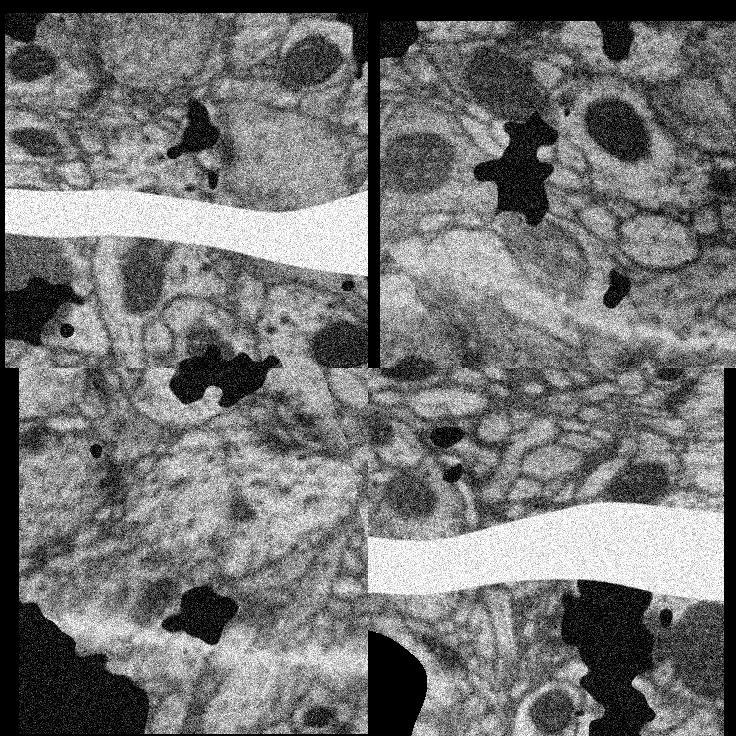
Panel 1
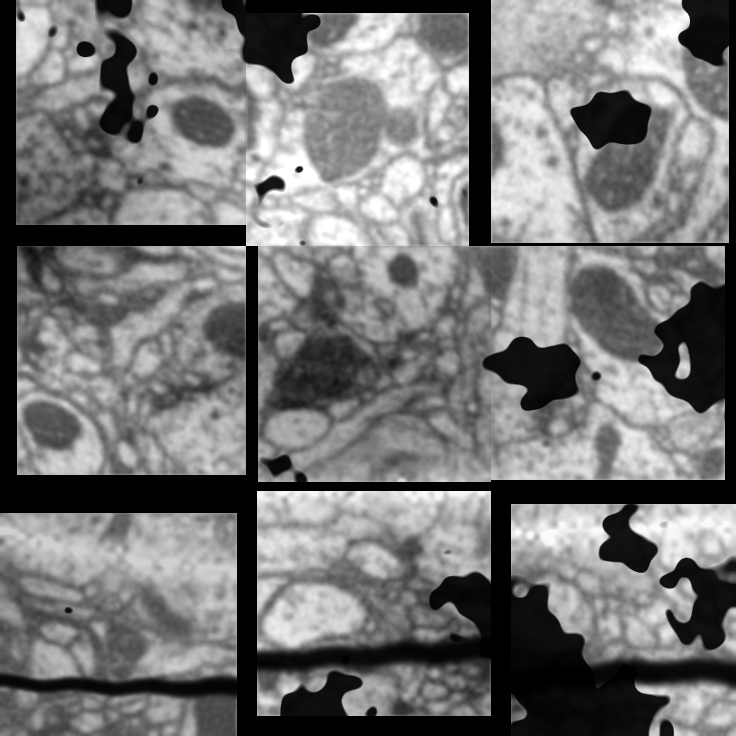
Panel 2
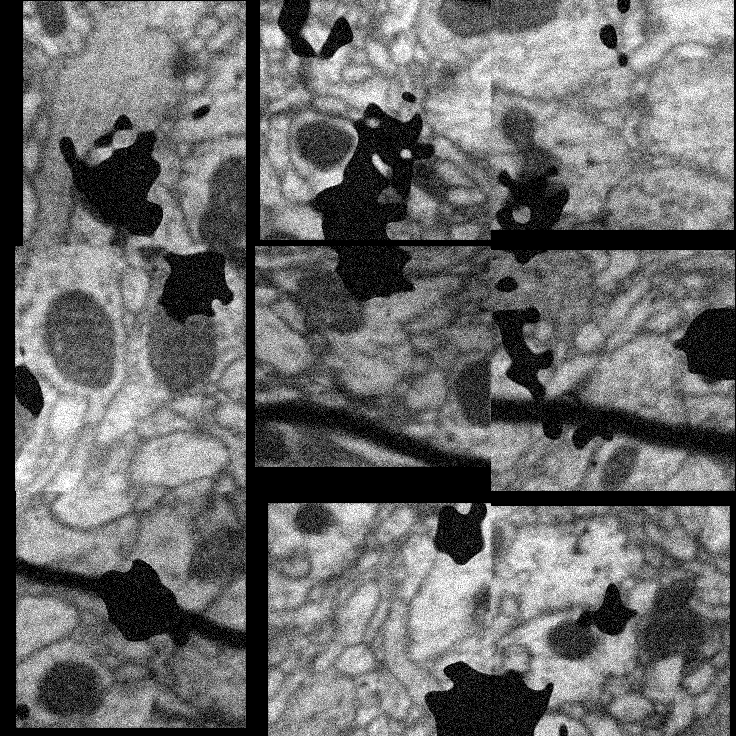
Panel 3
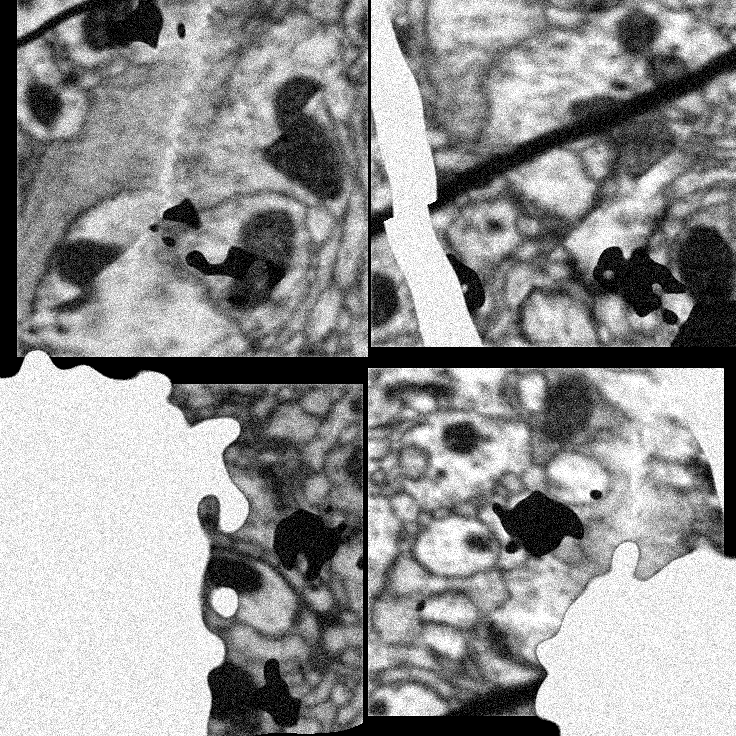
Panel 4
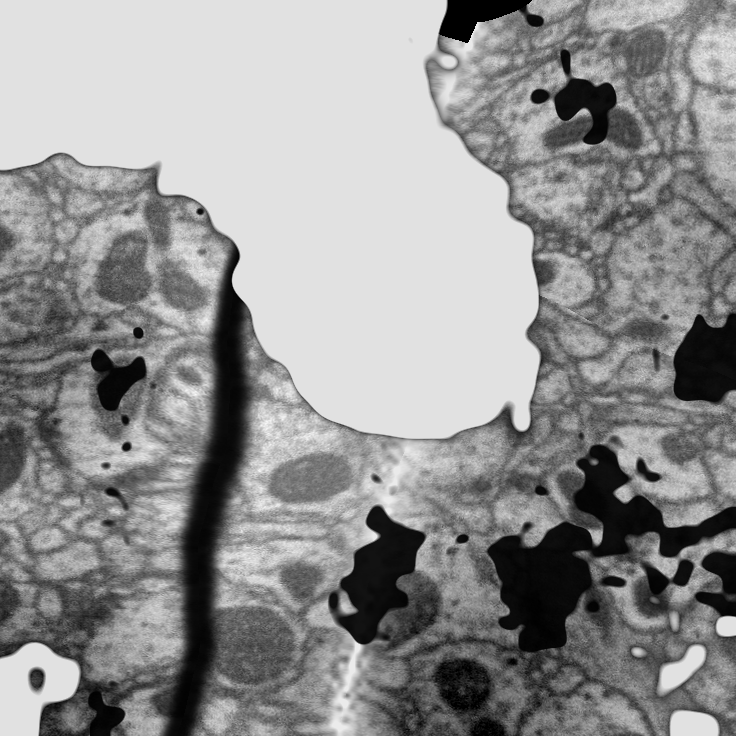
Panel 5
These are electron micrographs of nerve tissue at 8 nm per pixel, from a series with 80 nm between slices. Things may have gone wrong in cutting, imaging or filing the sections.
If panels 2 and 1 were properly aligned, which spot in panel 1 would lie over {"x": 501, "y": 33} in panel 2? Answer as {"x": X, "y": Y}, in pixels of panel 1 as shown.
{"x": 326, "y": 194}

